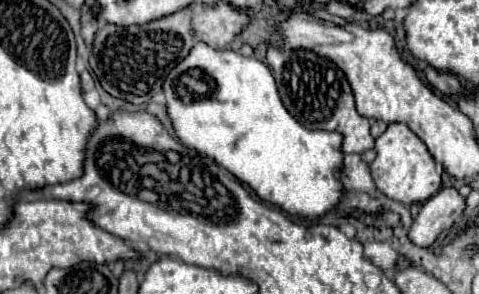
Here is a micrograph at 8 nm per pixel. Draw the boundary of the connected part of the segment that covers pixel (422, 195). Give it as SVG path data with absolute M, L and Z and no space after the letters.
M390 123L388 129L376 139L376 159L370 163L370 173L376 187L390 199L404 205L422 203L442 187L442 175L438 173L436 159L426 145L404 125Z

